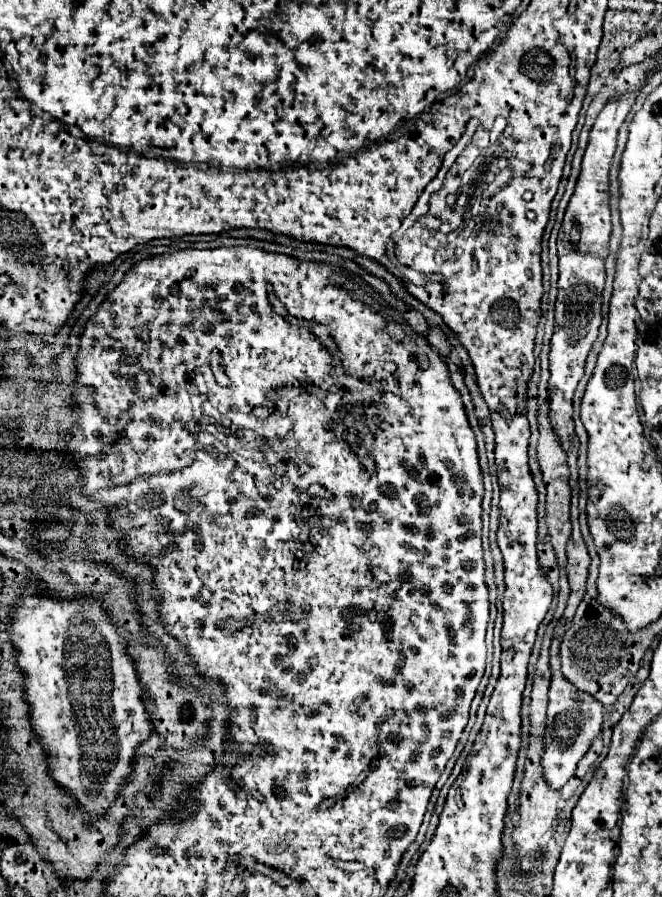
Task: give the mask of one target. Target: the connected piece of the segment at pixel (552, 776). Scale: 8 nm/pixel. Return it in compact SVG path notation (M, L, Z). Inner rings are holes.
M548 702L546 752L542 756L542 768L550 786L562 788L574 776L578 762L584 758L594 738L602 732L602 710L604 706L600 702Z

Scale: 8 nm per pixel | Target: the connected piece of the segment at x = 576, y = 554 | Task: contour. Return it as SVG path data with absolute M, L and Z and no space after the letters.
M572 522L572 540L566 546L568 550L568 580L570 580L570 598L566 610L576 610L586 594L586 578L590 566L590 554L580 532L580 524Z

